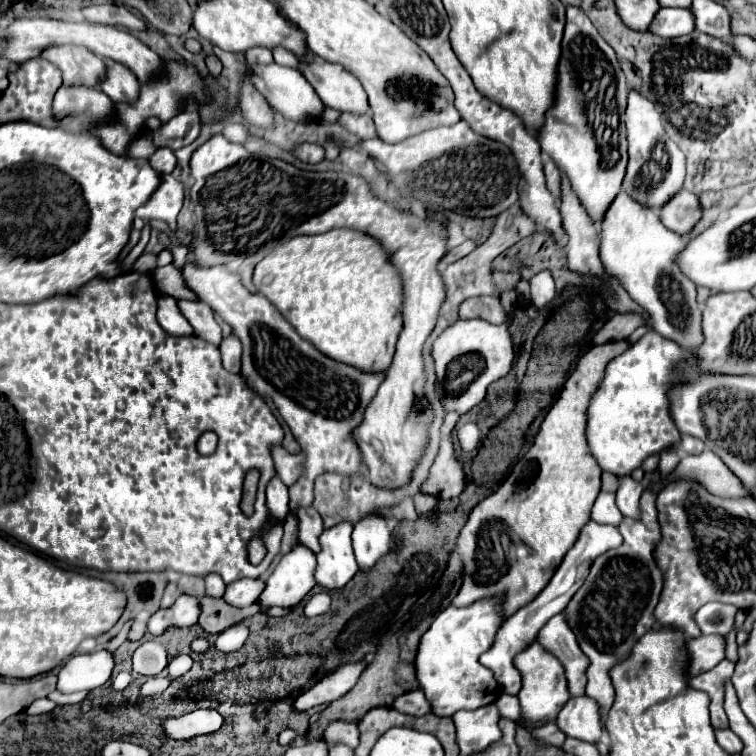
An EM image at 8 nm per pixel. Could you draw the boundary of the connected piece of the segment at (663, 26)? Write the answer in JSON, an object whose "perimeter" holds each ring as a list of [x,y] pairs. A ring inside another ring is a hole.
{"perimeter":[[[659,8],[651,26],[647,28],[651,34],[661,38],[679,38],[689,34],[695,28],[693,14],[685,8]]]}

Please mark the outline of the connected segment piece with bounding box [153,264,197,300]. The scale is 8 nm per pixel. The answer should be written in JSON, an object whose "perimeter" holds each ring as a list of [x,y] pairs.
{"perimeter":[[[173,264],[155,268],[153,278],[155,278],[155,286],[161,294],[169,294],[177,300],[197,300],[197,296],[183,284],[181,272]]]}

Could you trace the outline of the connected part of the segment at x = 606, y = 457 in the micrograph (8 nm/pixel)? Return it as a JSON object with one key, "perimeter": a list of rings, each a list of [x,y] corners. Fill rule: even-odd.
{"perimeter":[[[647,332],[607,364],[605,376],[587,408],[587,446],[601,470],[631,474],[647,456],[679,442],[679,430],[667,414],[667,390],[677,378],[673,366],[681,356],[683,352],[675,342],[657,336],[657,332]]]}

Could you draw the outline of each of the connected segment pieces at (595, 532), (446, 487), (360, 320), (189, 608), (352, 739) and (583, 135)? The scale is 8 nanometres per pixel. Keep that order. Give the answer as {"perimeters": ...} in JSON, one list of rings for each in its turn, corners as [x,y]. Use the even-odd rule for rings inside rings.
{"perimeters":[[[[589,520],[589,522],[583,526],[583,530],[581,530],[577,542],[573,544],[573,548],[571,548],[571,550],[567,552],[567,556],[563,558],[563,562],[561,562],[561,566],[557,568],[557,572],[553,574],[551,582],[541,590],[541,594],[539,594],[531,604],[527,604],[525,608],[521,608],[517,614],[513,614],[511,618],[507,618],[507,622],[503,622],[503,626],[499,628],[499,632],[497,632],[497,636],[495,636],[495,642],[493,642],[493,646],[491,646],[491,650],[487,650],[487,652],[479,658],[479,662],[481,662],[483,666],[487,666],[487,668],[493,670],[493,676],[495,676],[495,680],[499,682],[499,686],[501,686],[503,692],[507,692],[507,694],[517,694],[517,692],[519,692],[519,686],[521,686],[521,682],[523,682],[523,678],[519,678],[519,670],[515,670],[515,664],[511,662],[511,658],[515,658],[515,654],[519,654],[519,650],[523,650],[523,646],[527,646],[527,642],[531,642],[531,638],[537,638],[537,632],[547,624],[549,618],[553,618],[555,614],[559,614],[559,612],[565,610],[565,606],[567,606],[567,602],[571,600],[571,596],[579,590],[579,586],[581,586],[583,580],[587,578],[593,560],[595,560],[599,554],[607,552],[607,550],[611,550],[611,548],[615,548],[615,546],[621,546],[621,542],[623,542],[623,538],[621,538],[617,526],[599,524],[599,522]]],[[[447,414],[441,424],[441,442],[437,458],[429,470],[427,480],[421,484],[423,494],[431,494],[435,498],[455,498],[463,492],[463,470],[461,464],[455,460],[453,444],[451,444],[451,430],[457,424],[459,416]]],[[[339,228],[317,236],[295,236],[285,242],[269,242],[264,251],[263,260],[255,266],[253,284],[257,292],[291,322],[301,338],[307,338],[321,354],[327,354],[327,358],[355,366],[365,374],[387,370],[401,332],[401,280],[379,242],[363,232]]],[[[181,594],[175,604],[167,610],[157,610],[151,620],[149,620],[149,632],[153,636],[163,634],[165,628],[169,626],[193,626],[199,622],[201,616],[201,606],[199,606],[199,598],[191,596],[191,594]]],[[[335,720],[327,728],[327,738],[331,738],[333,744],[345,744],[345,746],[355,748],[360,740],[358,725],[354,722]]],[[[567,6],[567,14],[579,14],[579,28],[573,26],[565,30],[557,100],[547,112],[545,124],[537,132],[537,140],[541,150],[559,166],[561,174],[569,178],[571,190],[575,190],[589,218],[599,226],[621,190],[627,166],[627,138],[623,126],[627,82],[613,48],[599,36],[583,10],[577,6]]]]}

